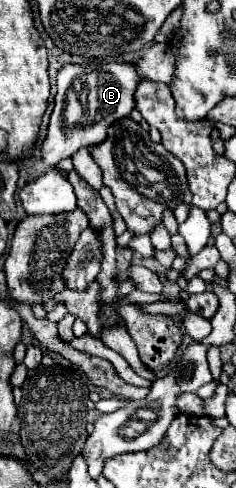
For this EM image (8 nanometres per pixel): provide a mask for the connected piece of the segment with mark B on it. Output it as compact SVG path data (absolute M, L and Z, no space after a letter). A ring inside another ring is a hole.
M89 60L83 64L67 64L57 74L57 94L55 94L55 108L49 120L47 138L43 140L43 160L47 164L57 164L63 158L73 156L79 148L97 146L107 138L107 130L117 120L129 118L135 110L135 90L143 78L139 76L135 64L125 62L103 62L103 60ZM69 102L81 102L79 118L67 120L67 106Z

